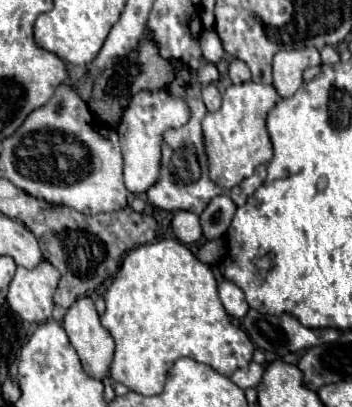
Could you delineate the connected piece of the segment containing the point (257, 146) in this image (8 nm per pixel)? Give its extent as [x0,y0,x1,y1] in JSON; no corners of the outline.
[203,82,279,190]

